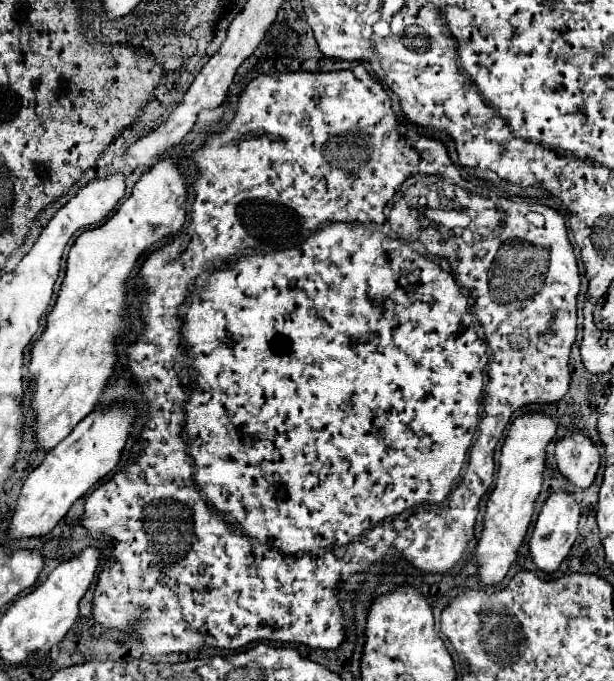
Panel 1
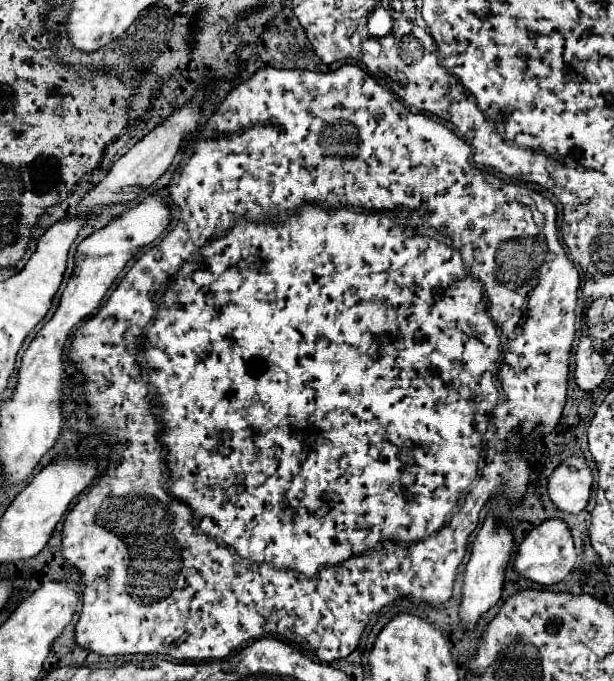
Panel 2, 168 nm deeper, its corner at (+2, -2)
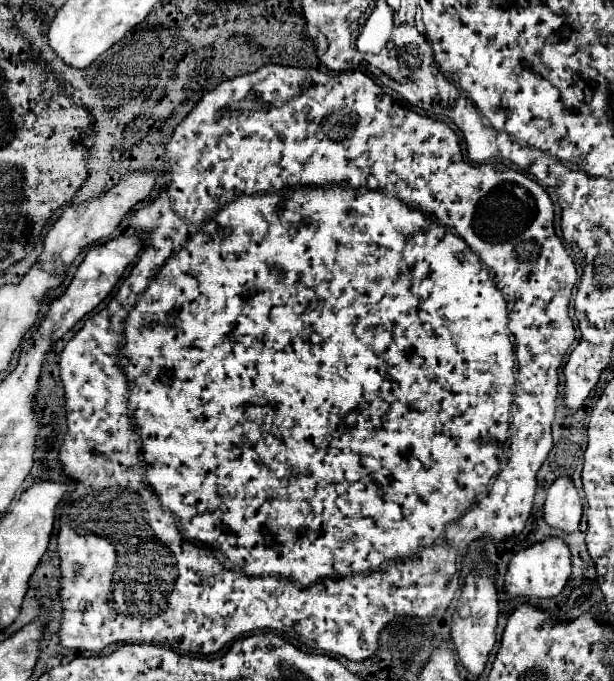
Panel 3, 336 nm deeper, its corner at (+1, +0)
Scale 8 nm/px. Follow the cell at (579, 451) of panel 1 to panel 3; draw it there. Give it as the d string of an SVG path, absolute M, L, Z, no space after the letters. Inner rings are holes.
M558 477L544 501L544 521L564 533L578 531L582 517L582 499L568 477Z

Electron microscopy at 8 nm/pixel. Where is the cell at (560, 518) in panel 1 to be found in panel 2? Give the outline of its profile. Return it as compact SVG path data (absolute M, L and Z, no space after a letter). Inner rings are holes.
M547 519L535 529L529 531L529 535L523 539L523 543L517 549L515 555L515 569L525 577L539 585L555 585L567 577L567 573L573 569L577 559L573 537L569 531L569 525L561 519Z

